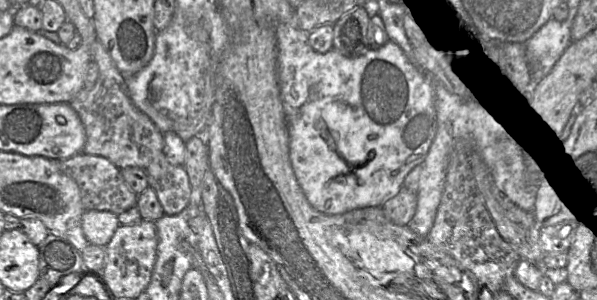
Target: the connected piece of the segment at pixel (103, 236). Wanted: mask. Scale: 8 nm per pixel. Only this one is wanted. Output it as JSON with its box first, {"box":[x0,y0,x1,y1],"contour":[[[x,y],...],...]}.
{"box":[81,211,119,247],"contour":[[[85,211],[81,218],[84,236],[90,244],[105,247],[119,227],[116,214],[110,211]]]}

